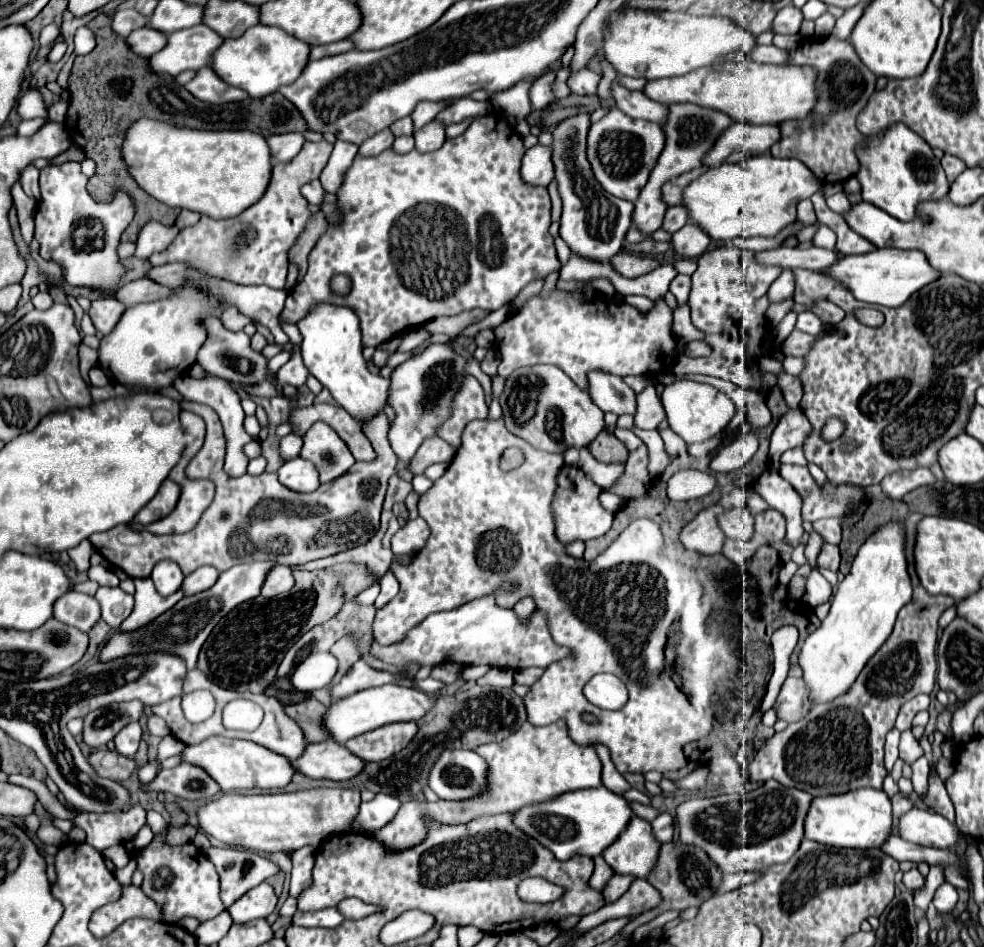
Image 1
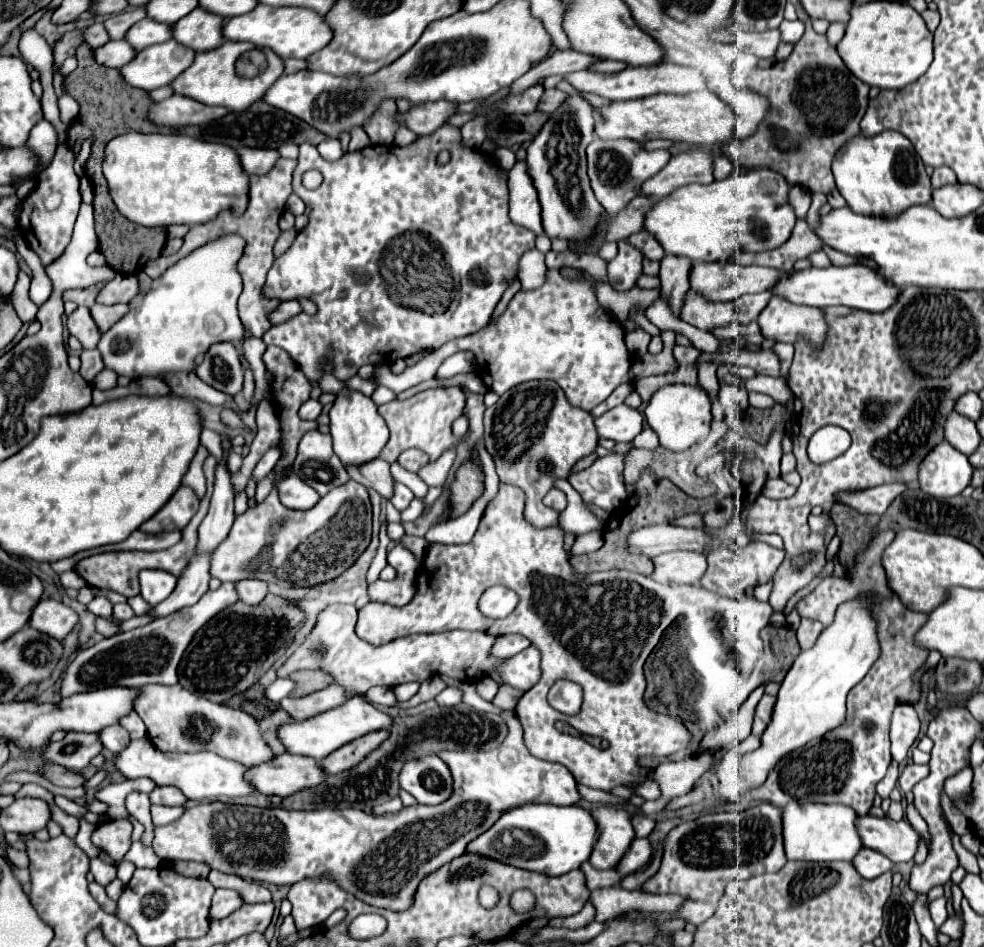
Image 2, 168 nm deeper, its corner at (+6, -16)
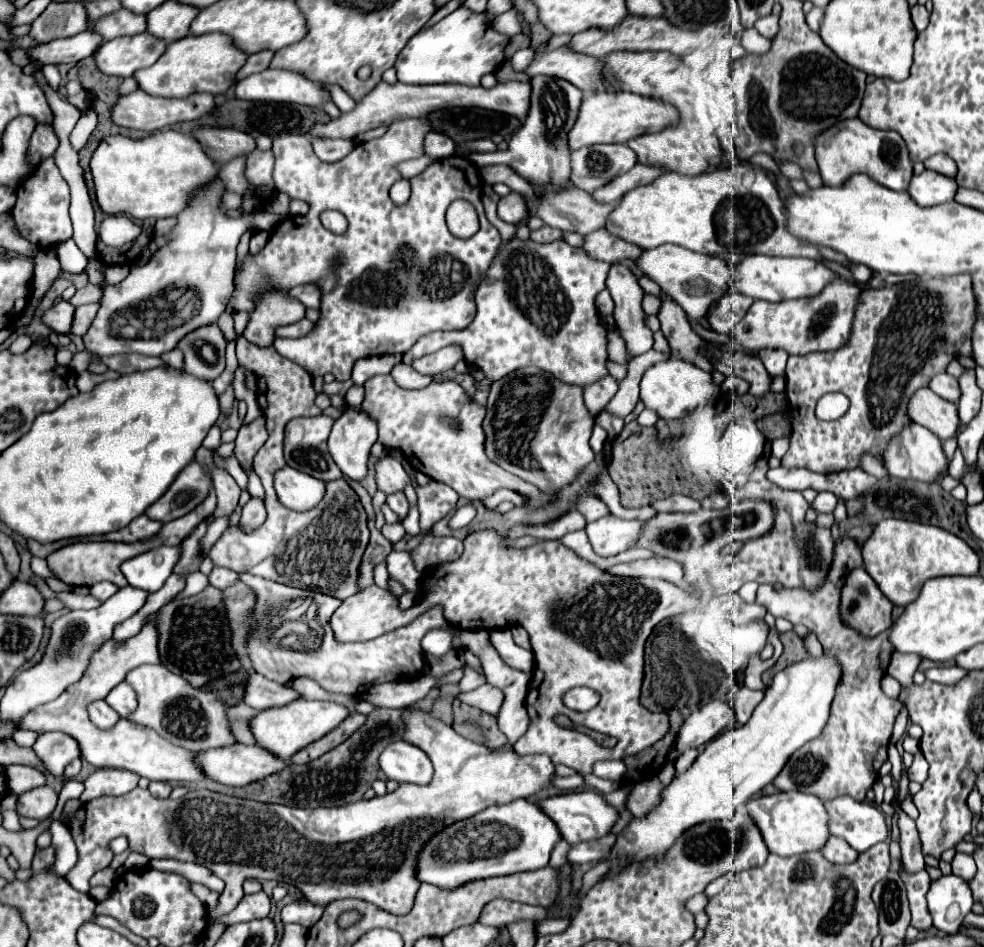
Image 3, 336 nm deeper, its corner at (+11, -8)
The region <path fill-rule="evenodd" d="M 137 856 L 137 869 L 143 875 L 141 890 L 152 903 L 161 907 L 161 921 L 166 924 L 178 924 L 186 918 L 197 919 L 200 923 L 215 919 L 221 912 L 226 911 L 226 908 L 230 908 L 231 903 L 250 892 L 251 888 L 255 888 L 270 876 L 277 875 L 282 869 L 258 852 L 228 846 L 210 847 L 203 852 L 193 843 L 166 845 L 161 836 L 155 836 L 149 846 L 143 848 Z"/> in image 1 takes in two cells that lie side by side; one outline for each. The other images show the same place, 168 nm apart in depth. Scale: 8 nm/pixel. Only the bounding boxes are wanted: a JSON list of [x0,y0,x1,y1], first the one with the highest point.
[[137,836,226,924],[204,847,282,909]]

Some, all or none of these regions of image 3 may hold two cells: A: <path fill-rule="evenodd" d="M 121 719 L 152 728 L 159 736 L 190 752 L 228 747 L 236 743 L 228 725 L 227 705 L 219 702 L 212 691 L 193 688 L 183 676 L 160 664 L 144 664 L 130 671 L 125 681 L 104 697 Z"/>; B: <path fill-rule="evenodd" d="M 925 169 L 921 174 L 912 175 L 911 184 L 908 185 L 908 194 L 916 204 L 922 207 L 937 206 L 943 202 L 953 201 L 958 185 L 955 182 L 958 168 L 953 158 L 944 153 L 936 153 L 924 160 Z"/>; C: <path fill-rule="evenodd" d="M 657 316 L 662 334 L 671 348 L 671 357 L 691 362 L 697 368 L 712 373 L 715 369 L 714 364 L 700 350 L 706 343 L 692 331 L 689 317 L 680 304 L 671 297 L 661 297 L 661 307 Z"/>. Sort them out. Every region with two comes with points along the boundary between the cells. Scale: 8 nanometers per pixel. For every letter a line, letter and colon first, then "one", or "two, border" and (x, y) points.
A: two, border (125, 681), (131, 685), (137, 696), (136, 707), (126, 718)
B: two, border (925, 169), (931, 169), (955, 178)
C: one

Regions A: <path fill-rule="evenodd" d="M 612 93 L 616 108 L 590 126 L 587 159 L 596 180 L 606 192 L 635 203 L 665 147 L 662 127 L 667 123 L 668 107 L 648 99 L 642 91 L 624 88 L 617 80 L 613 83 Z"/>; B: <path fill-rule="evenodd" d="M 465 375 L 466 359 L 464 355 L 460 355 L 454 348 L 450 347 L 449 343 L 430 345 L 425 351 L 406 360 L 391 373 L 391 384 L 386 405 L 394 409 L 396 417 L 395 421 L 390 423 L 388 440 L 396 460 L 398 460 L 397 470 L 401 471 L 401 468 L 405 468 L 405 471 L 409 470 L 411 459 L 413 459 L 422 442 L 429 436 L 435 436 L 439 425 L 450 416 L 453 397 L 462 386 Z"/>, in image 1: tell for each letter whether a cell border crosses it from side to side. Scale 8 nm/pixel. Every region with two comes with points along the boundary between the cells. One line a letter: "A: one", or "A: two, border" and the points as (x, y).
A: two, border (616, 107), (626, 115), (646, 119), (662, 126)
B: one

